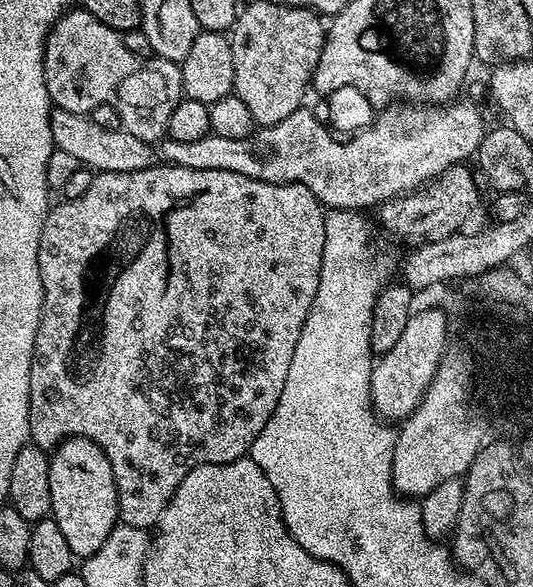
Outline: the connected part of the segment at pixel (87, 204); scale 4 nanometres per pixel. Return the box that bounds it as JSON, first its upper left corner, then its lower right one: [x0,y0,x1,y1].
[30,164,326,531]

